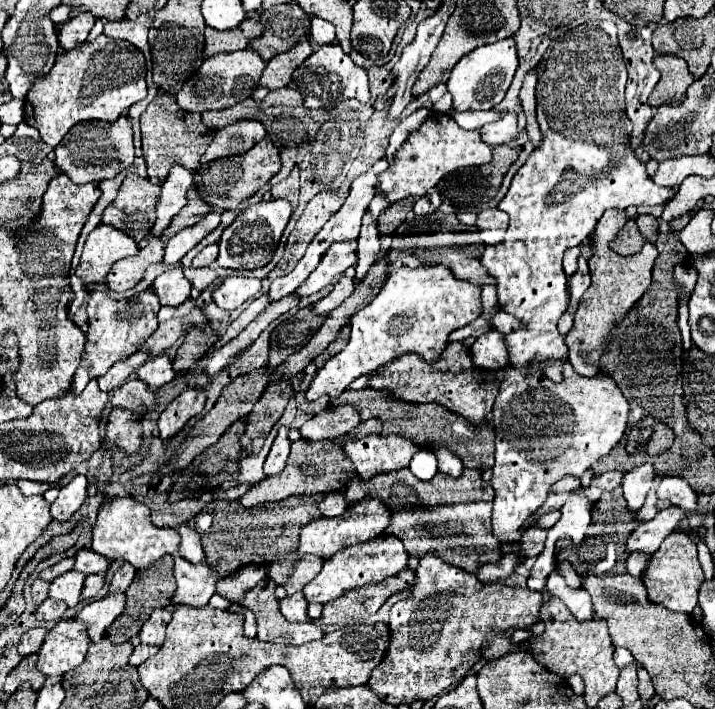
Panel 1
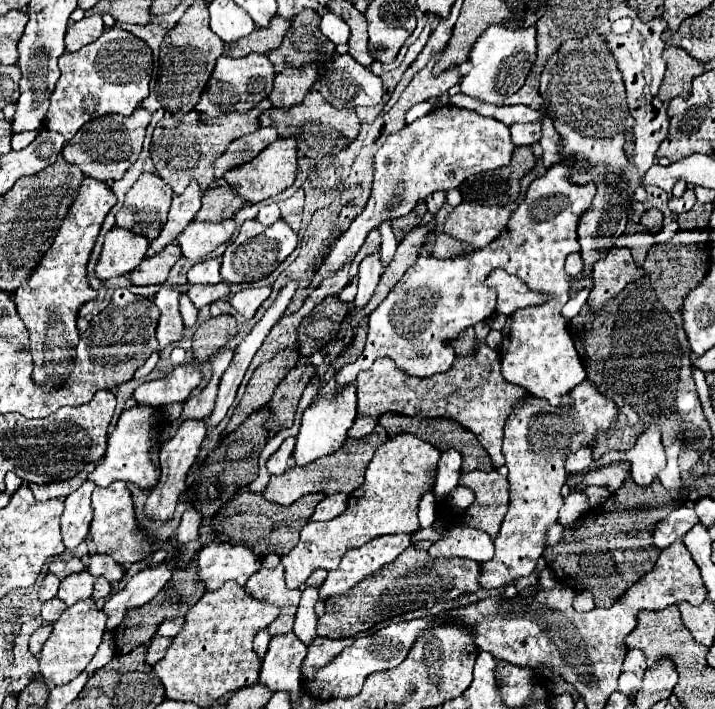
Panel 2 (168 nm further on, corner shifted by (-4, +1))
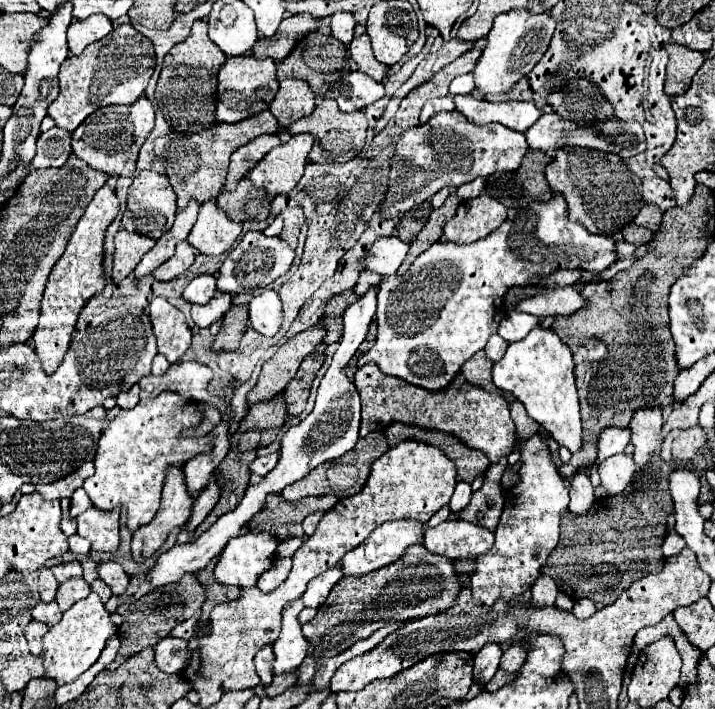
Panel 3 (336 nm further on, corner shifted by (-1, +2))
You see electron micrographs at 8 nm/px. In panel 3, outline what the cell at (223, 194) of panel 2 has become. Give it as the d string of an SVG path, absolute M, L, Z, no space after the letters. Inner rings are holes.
M242 179L234 191L222 191L216 203L232 221L260 221L268 217L270 199L266 191L252 187L250 179Z

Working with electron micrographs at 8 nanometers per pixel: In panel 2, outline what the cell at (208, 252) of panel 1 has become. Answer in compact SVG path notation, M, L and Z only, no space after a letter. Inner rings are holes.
M209 258L195 264L187 274L189 284L219 284L221 282L219 266L221 266L219 258Z

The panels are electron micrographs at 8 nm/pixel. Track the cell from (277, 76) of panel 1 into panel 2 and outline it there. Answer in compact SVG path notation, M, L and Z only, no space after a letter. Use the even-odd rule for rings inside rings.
M309 64L303 68L285 68L275 76L273 92L269 100L275 108L291 108L305 100L305 94L313 90L317 80L317 64Z

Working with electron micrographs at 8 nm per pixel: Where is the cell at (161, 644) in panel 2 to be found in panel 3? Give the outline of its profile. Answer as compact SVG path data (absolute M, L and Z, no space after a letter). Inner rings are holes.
M164 637L162 641L156 643L154 647L156 655L156 667L162 669L164 673L176 675L186 667L188 653L186 653L186 641L184 639L174 639L174 637Z

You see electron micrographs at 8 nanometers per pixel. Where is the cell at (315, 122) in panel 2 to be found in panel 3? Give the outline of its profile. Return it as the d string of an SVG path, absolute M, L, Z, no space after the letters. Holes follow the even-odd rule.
M320 99L316 109L302 117L300 121L292 123L286 131L292 133L308 133L314 137L314 147L310 151L310 161L312 163L336 163L334 159L338 157L340 161L350 161L352 157L356 157L362 147L364 147L364 139L366 139L366 129L368 129L368 121L364 117L362 111L352 111L352 113L344 113L336 107L334 99Z

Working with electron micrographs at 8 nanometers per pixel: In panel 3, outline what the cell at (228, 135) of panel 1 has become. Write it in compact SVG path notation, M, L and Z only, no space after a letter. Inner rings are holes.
M274 133L274 135L260 135L256 139L252 139L250 143L238 147L232 157L230 157L230 167L228 167L228 175L226 175L226 183L224 189L232 191L236 187L236 183L276 145L280 145L282 133Z

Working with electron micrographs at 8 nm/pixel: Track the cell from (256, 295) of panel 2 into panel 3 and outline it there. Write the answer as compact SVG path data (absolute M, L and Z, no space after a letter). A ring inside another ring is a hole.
M264 289L248 301L248 317L252 327L264 337L272 337L282 323L282 303L274 289Z

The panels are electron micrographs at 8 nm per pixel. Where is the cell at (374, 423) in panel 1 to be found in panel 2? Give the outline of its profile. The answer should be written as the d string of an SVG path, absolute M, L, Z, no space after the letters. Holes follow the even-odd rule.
M377 426L377 428L373 430L373 434L361 438L361 440L349 438L349 440L343 444L343 448L337 450L335 454L331 454L331 456L323 456L323 458L311 462L311 464L305 466L305 468L295 466L295 468L289 468L287 472L283 472L281 476L271 476L269 486L267 486L267 490L263 492L263 496L265 496L267 500L277 502L277 504L289 506L291 502L295 502L295 500L299 500L301 496L311 494L311 492L323 492L323 494L327 494L327 496L329 496L329 494L337 494L337 492L341 492L341 494L351 494L353 490L357 490L357 488L363 484L363 474L365 474L365 470L367 470L367 464L371 462L371 458L373 458L373 454L375 454L375 450L379 448L379 444L383 444L387 438L389 438L389 436L387 436L387 432L385 432L383 426Z

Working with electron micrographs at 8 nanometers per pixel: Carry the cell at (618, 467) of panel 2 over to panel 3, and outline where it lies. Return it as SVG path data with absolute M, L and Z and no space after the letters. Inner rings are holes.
M612 455L600 463L600 487L606 489L608 495L618 495L634 479L636 471L638 467L634 465L632 455Z

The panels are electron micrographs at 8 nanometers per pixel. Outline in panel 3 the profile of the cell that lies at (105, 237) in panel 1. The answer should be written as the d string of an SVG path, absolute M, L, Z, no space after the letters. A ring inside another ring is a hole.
M120 229L114 237L114 265L112 265L112 279L120 281L126 275L130 275L140 259L154 247L154 239L128 233L126 229Z

